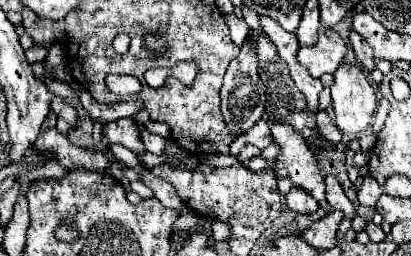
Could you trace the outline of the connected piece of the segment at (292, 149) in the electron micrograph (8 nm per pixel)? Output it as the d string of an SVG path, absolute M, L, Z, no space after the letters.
M269 123L273 139L281 145L281 153L275 159L275 173L279 177L291 179L293 187L299 187L313 195L317 203L329 211L329 203L325 199L323 175L319 171L319 161L315 153L309 149L305 137L295 131L291 125Z

